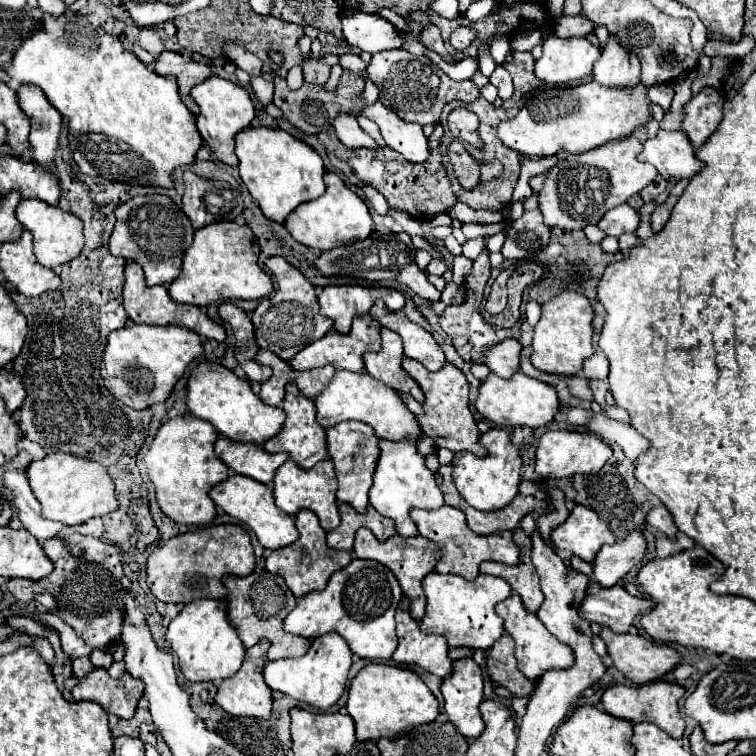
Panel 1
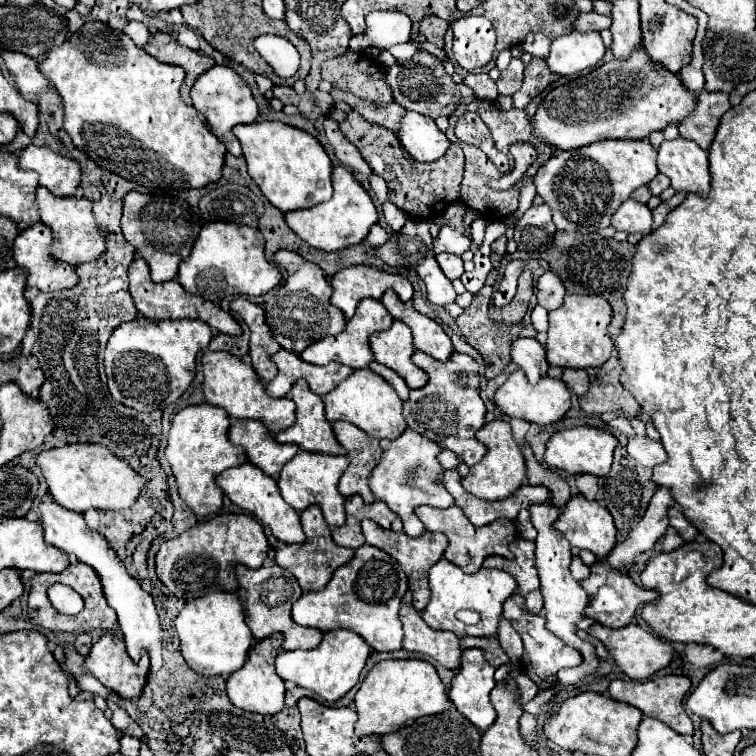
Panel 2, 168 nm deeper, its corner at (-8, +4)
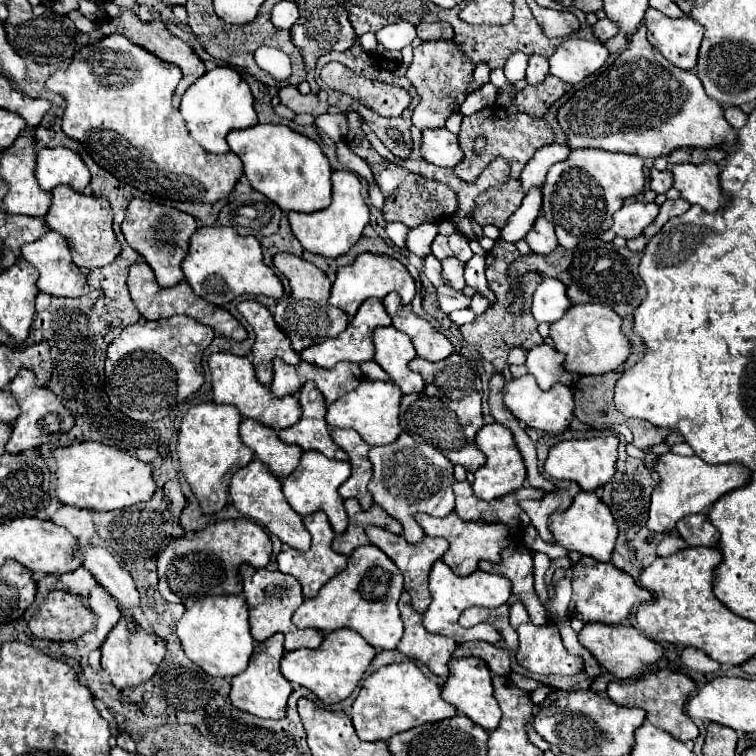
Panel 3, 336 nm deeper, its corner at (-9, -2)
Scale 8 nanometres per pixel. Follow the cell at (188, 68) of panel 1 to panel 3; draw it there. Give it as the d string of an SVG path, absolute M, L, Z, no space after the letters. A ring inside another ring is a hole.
M125 8L125 10L121 10L121 14L119 14L117 18L109 18L109 16L101 18L101 20L99 20L99 28L101 28L103 36L109 36L109 34L113 34L113 32L119 32L119 34L123 34L129 42L133 42L135 46L139 46L139 48L143 48L143 50L155 54L155 56L161 58L163 62L169 62L169 64L175 64L175 66L181 68L183 78L181 78L181 84L177 86L177 90L175 90L175 94L173 94L173 106L175 106L175 108L179 106L183 92L185 92L197 78L201 78L201 76L205 74L205 64L197 58L197 54L195 54L181 38L171 36L171 32L165 28L165 24L163 24L161 20L143 22L143 20L139 20L139 16L135 16L131 10Z

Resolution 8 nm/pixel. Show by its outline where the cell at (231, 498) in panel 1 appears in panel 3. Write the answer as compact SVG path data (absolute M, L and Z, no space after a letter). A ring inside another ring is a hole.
M253 460L249 462L245 468L241 468L239 472L235 472L235 476L231 478L231 486L229 486L229 494L233 500L233 506L247 518L259 522L261 526L265 526L269 532L273 532L281 542L289 544L291 548L297 550L307 550L311 544L311 536L303 526L301 516L289 506L289 502L283 496L281 490L281 482L279 478L275 478L271 474L271 470L267 466L263 466L263 462Z

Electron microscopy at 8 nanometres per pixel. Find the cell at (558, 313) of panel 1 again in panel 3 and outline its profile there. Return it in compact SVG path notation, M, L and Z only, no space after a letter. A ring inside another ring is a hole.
M603 304L571 306L567 314L551 324L551 338L555 348L565 354L565 370L573 374L607 374L623 366L631 354L631 342L621 332L621 316Z

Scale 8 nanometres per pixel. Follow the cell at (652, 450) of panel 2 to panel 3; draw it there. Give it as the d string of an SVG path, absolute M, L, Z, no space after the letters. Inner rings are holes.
M673 452L663 454L657 460L655 470L661 474L661 482L651 494L651 508L647 518L647 526L653 532L673 530L683 516L705 512L705 508L711 508L723 494L749 482L749 468L743 464L707 464L699 456L679 456Z

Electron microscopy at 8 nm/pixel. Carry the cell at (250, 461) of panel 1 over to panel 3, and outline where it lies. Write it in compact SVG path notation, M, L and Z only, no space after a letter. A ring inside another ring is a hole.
M245 418L239 432L241 440L255 452L257 460L265 462L279 480L287 478L299 466L303 450L295 444L279 442L279 436L273 428L267 428L257 420Z

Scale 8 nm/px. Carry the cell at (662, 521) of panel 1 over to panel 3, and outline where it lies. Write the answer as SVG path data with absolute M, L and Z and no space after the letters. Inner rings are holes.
M689 514L681 518L677 530L689 546L719 546L719 532L705 514Z

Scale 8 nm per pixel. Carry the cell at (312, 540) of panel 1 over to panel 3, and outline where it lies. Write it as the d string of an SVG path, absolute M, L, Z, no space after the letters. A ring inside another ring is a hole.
M313 512L309 516L303 518L303 524L307 528L307 532L313 536L313 542L311 542L311 548L307 552L299 552L299 550L283 550L279 556L277 556L277 564L279 564L279 570L283 574L291 574L299 580L301 588L303 588L303 596L305 598L313 598L321 586L325 582L329 582L335 574L339 574L345 566L347 566L347 556L343 554L335 554L331 550L331 542L333 542L333 528L329 524L329 518L325 512Z

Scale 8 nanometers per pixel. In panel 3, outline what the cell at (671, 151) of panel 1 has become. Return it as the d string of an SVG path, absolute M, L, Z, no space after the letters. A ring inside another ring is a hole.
M705 162L699 166L677 164L673 166L675 188L687 202L699 204L705 212L717 212L729 202L727 194L723 194L719 186L719 172L721 166L715 162Z

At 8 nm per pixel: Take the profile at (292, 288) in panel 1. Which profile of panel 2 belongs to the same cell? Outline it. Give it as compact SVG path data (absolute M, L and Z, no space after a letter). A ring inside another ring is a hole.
M278 250L274 254L274 262L288 272L284 286L280 286L264 304L266 324L270 326L272 338L288 352L300 354L306 346L342 332L346 320L338 308L330 304L332 286L328 284L324 272L290 250Z

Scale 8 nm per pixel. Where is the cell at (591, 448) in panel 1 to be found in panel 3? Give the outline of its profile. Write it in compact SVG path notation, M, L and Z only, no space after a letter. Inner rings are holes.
M605 436L605 438L593 438L593 440L567 440L559 442L549 450L545 472L559 480L573 480L581 486L581 490L595 490L599 486L605 486L613 474L615 474L615 462L617 462L617 436Z

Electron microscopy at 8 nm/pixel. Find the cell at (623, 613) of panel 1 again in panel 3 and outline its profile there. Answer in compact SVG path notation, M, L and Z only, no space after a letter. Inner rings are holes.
M581 556L581 560L573 566L571 584L573 584L573 598L569 614L583 622L625 624L635 606L651 600L651 592L645 590L643 586L637 586L627 572L615 568L611 562L599 562L587 556Z

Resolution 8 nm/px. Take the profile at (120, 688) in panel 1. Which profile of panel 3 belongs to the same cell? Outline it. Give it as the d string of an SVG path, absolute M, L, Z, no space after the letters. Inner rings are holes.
M121 616L121 620L115 624L115 628L107 634L105 642L101 644L101 666L105 672L109 672L111 682L115 688L127 688L127 686L137 686L139 682L149 680L161 658L165 656L165 642L157 634L151 634L147 630L135 628L131 630L127 626L127 620Z

